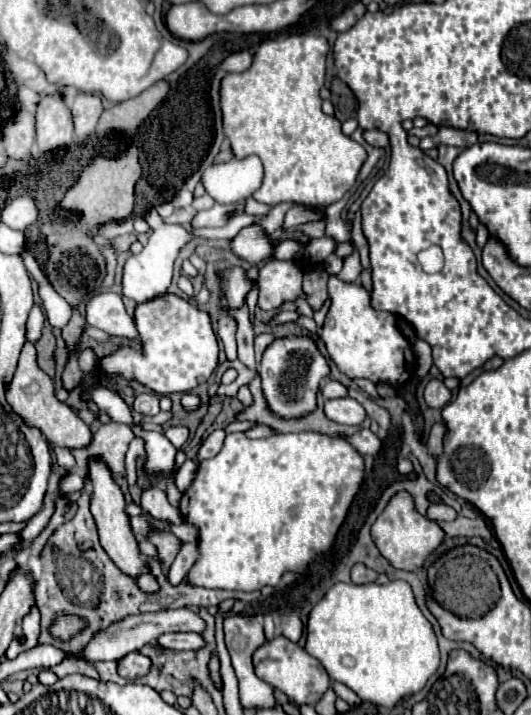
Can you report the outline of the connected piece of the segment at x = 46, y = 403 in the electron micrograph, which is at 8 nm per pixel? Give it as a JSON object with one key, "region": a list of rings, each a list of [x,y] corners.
{"region":[[[27,342],[23,346],[21,358],[19,358],[19,366],[17,366],[11,382],[5,384],[5,394],[7,394],[7,402],[25,420],[25,424],[31,426],[31,428],[41,430],[41,434],[47,440],[51,440],[53,444],[65,446],[65,448],[81,448],[81,446],[87,446],[91,442],[89,426],[65,402],[57,400],[53,380],[49,378],[49,374],[45,374],[39,368],[37,352],[35,352],[33,344]]]}

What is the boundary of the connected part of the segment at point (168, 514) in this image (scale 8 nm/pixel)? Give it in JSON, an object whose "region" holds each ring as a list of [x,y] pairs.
{"region":[[[151,484],[147,490],[143,490],[141,508],[145,512],[149,512],[157,520],[169,520],[169,522],[175,522],[175,524],[183,522],[181,512],[167,502],[165,492],[159,486],[155,486],[155,484]]]}

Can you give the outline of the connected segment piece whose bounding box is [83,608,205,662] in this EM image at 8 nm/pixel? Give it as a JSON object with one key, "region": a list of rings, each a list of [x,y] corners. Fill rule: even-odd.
{"region":[[[179,608],[179,610],[163,610],[163,612],[155,612],[155,614],[137,614],[137,616],[129,616],[113,626],[109,626],[105,632],[99,632],[89,646],[85,648],[83,656],[89,662],[99,662],[99,660],[117,660],[123,658],[125,654],[133,652],[133,650],[141,650],[145,644],[155,642],[161,634],[165,632],[205,632],[205,622],[203,618],[189,608]]]}

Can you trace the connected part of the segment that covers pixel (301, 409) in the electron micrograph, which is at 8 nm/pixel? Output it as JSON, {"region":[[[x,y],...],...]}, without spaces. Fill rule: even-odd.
{"region":[[[283,336],[275,338],[265,348],[259,364],[259,376],[269,410],[285,420],[301,420],[303,416],[315,412],[317,392],[323,380],[329,378],[329,364],[311,336]]]}

